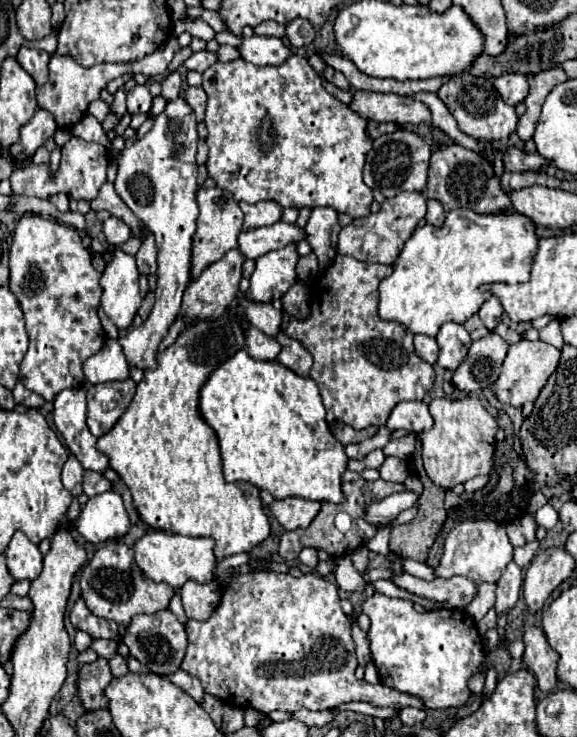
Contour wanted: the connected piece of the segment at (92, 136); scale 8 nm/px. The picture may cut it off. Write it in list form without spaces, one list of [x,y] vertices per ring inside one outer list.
[[[89,114],[83,116],[83,120],[79,120],[79,122],[71,128],[71,132],[73,132],[75,136],[83,138],[83,140],[95,140],[95,142],[103,144],[105,148],[109,148],[109,138],[105,136],[101,124],[99,124],[93,116],[89,116]]]

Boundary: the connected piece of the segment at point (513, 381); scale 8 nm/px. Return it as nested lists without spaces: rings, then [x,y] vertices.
[[[521,338],[517,344],[511,344],[509,354],[503,362],[501,374],[499,374],[497,382],[493,384],[493,390],[495,390],[497,398],[503,404],[517,406],[517,408],[521,408],[527,402],[535,402],[539,392],[543,390],[543,384],[547,382],[547,378],[551,376],[551,372],[555,372],[557,364],[559,364],[559,358],[561,358],[561,350],[547,344],[547,342],[541,342],[541,340],[531,342],[527,338]]]

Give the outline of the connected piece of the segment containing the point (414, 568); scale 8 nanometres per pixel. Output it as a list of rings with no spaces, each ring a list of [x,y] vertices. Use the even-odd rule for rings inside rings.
[[[409,558],[403,560],[403,568],[405,568],[409,574],[419,576],[421,580],[433,580],[433,578],[435,578],[433,568],[429,568],[427,564],[421,564],[421,562],[415,562],[415,560],[409,560]]]

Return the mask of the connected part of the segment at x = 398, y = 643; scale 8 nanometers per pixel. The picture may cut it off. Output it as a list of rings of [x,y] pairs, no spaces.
[[[379,592],[369,596],[361,608],[371,620],[367,636],[383,684],[423,698],[427,708],[453,708],[469,702],[471,692],[467,680],[481,672],[485,664],[485,644],[475,620],[471,620],[467,612],[447,608],[447,618],[441,618],[439,610],[417,612],[411,600],[389,598]]]

